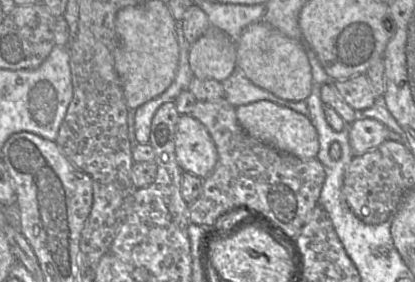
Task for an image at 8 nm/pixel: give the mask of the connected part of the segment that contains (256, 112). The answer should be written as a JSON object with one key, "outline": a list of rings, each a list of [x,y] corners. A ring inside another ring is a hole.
{"outline":[[[265,100],[236,107],[236,116],[239,124],[250,136],[281,152],[300,159],[313,159],[318,154],[320,147],[318,133],[306,115]]]}

